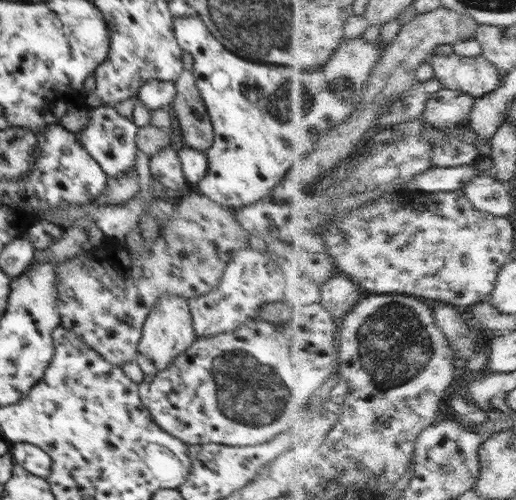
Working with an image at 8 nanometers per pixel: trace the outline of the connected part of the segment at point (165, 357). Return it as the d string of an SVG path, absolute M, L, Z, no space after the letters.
M165 293L155 301L155 309L147 315L142 328L142 337L135 351L135 362L147 376L154 376L165 369L179 353L183 353L196 339L192 315L187 298Z

